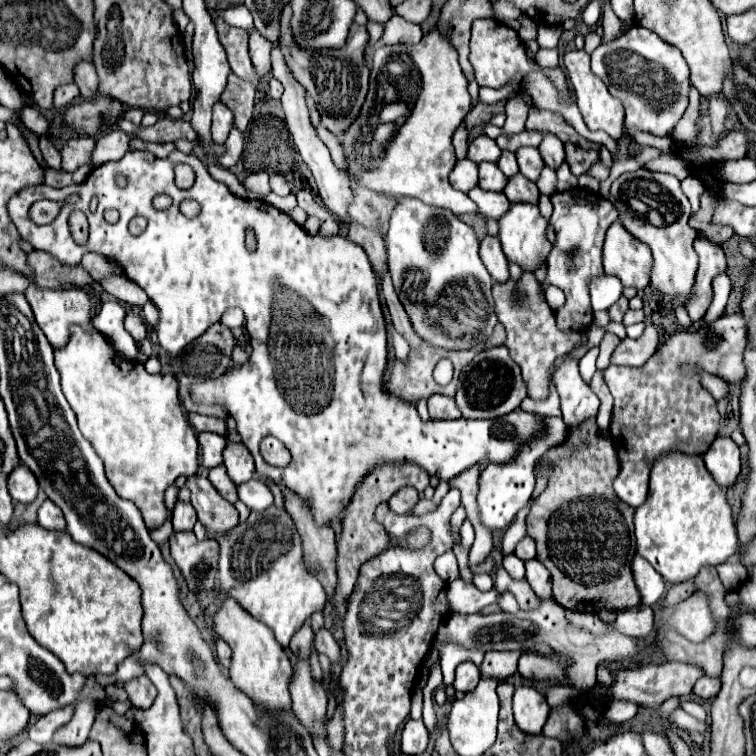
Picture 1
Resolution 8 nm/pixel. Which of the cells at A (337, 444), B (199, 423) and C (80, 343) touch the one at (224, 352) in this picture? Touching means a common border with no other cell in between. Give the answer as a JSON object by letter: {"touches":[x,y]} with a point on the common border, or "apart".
{"A":{"touches":[204,403]},"B":{"touches":[207,415]},"C":{"touches":[177,391]}}

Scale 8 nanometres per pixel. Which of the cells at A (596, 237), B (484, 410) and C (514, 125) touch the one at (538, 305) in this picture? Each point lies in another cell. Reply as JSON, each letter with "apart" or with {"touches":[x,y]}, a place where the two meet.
{"A":{"touches":[561,328]},"B":{"touches":[518,366]},"C":"apart"}

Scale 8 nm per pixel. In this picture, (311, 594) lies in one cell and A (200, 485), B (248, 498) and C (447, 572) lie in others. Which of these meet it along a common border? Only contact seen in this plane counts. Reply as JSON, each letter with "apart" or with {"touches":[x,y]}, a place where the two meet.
{"A":{"touches":[226,531]},"B":{"touches":[263,510]},"C":"apart"}

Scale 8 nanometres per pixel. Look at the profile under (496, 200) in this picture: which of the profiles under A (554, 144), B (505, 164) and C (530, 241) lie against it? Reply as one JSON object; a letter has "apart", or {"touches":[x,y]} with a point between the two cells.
{"A":"apart","B":"apart","C":{"touches":[505,212]}}

